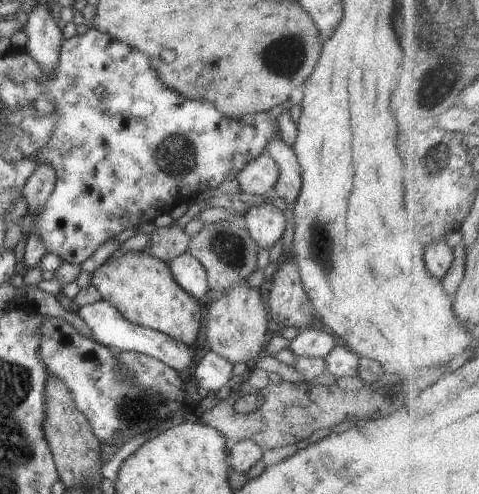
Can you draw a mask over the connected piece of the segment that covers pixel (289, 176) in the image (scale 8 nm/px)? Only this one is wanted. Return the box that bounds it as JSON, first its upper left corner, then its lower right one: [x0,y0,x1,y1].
[267,139,302,203]

